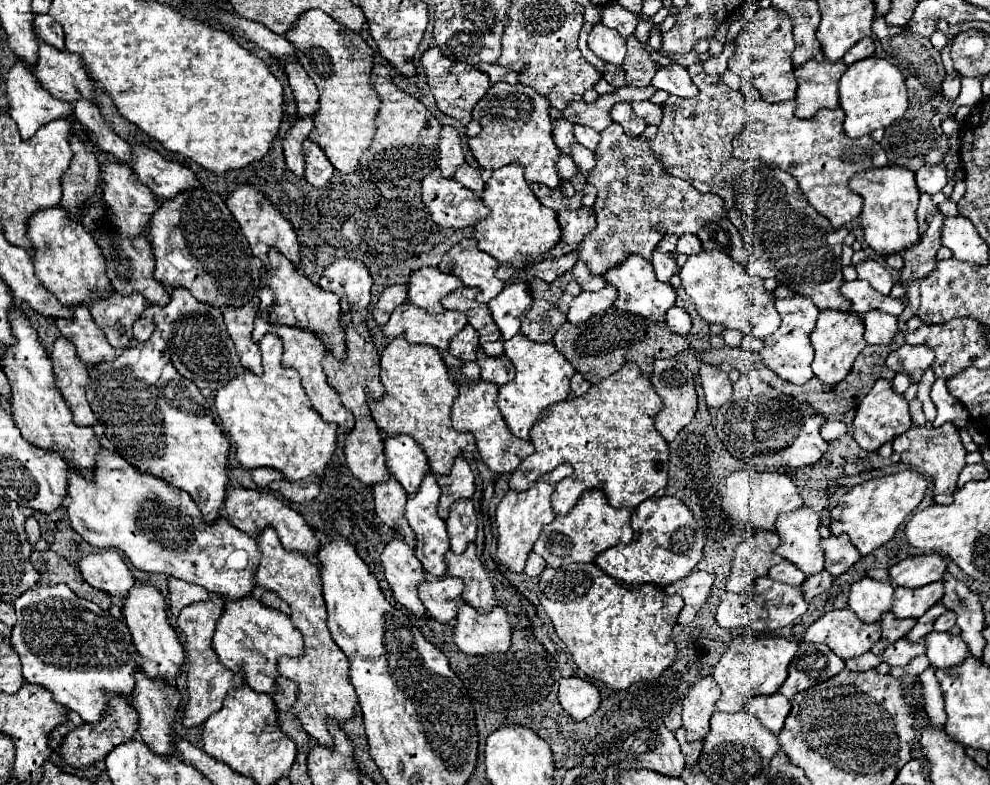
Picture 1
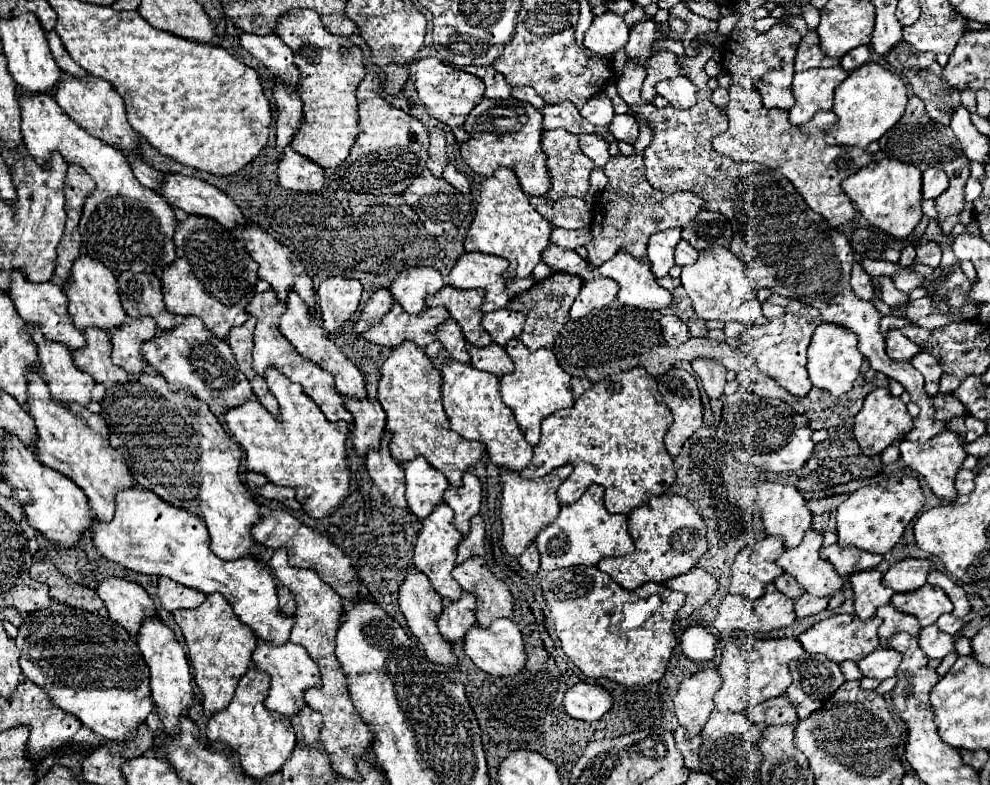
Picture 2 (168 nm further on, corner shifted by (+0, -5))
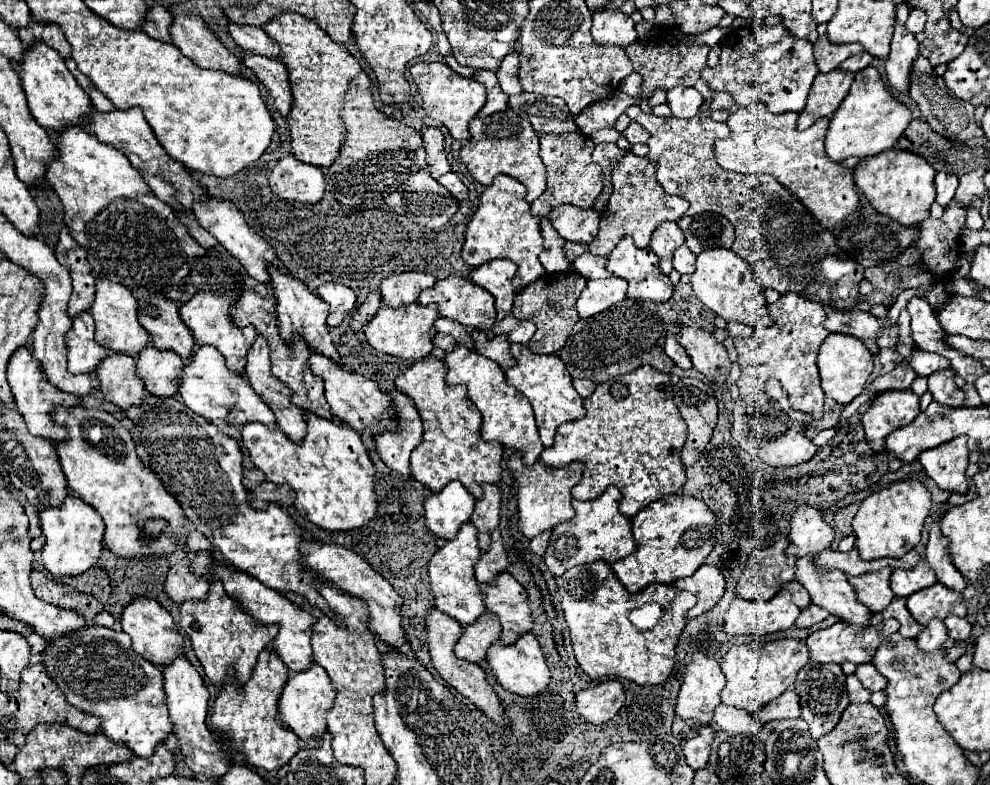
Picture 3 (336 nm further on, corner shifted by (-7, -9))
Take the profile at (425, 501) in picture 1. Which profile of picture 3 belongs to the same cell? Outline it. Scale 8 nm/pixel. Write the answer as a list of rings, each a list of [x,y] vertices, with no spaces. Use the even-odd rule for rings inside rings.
[[[464,522],[454,538],[446,540],[444,546],[436,550],[436,554],[430,558],[428,574],[430,574],[430,590],[434,594],[436,608],[452,618],[456,618],[460,624],[472,624],[478,614],[486,612],[484,600],[478,590],[478,582],[474,580],[474,560],[478,560],[480,550],[476,546],[476,526],[472,522]]]

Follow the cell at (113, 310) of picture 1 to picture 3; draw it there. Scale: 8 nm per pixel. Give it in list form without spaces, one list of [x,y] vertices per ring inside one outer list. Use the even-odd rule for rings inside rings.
[[[154,344],[142,348],[136,356],[136,374],[144,380],[144,386],[154,396],[174,396],[178,392],[178,372],[182,370],[182,358],[172,350],[158,350]]]

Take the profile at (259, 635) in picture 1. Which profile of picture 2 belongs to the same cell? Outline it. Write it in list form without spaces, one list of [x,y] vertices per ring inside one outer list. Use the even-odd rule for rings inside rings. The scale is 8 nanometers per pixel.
[[[259,640],[257,650],[253,654],[253,662],[257,668],[271,674],[271,688],[269,688],[269,696],[265,700],[265,706],[285,718],[289,718],[289,716],[301,712],[301,708],[305,708],[303,692],[307,688],[317,688],[319,680],[321,680],[319,666],[311,660],[307,650],[303,646],[297,646],[291,642],[287,642],[283,646],[271,646],[271,644]]]

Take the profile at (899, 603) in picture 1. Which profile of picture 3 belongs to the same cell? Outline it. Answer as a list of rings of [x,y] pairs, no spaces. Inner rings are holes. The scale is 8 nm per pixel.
[[[934,584],[930,588],[918,590],[906,598],[906,606],[914,620],[922,626],[926,626],[932,618],[948,618],[950,614],[966,616],[964,598],[958,592],[950,592],[948,588],[942,588],[942,584]]]

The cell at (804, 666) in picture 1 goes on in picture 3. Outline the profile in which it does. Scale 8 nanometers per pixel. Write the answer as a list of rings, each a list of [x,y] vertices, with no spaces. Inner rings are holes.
[[[808,662],[806,666],[802,666],[796,678],[796,692],[800,696],[802,718],[808,722],[812,738],[820,738],[826,732],[830,732],[838,724],[844,708],[850,704],[846,690],[846,676],[838,664]]]

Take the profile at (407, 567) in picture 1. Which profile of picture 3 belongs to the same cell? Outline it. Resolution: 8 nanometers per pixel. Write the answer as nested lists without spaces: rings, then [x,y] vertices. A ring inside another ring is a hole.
[[[430,608],[426,612],[426,618],[424,618],[424,624],[426,624],[426,634],[428,634],[428,650],[430,650],[430,658],[432,658],[432,664],[434,668],[438,670],[438,674],[450,684],[454,686],[462,696],[466,696],[472,704],[476,704],[490,720],[494,720],[496,724],[506,724],[506,718],[502,716],[502,706],[500,706],[500,700],[496,696],[496,692],[490,688],[490,684],[486,682],[486,674],[480,666],[476,664],[470,664],[462,658],[458,658],[454,654],[454,644],[458,640],[458,636],[462,634],[462,626],[458,624],[458,620],[450,618],[450,616],[444,616],[444,612],[436,610],[436,608]]]

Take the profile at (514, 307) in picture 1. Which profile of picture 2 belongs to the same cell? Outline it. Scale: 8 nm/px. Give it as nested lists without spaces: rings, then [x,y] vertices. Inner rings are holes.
[[[501,308],[501,310],[485,314],[481,324],[499,346],[505,346],[511,338],[517,338],[521,334],[523,324],[525,324],[525,316],[521,312]]]

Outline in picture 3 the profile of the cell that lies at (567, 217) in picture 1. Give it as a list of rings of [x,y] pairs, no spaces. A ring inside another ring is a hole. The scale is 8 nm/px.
[[[566,242],[566,244],[564,244],[564,252],[566,252],[566,256],[570,256],[570,260],[578,258],[580,254],[584,254],[586,248],[588,248],[588,246],[582,244],[582,242]]]

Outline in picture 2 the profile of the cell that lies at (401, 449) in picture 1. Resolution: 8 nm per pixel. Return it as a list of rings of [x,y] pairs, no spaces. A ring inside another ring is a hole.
[[[423,456],[403,464],[407,476],[407,502],[409,510],[419,518],[427,518],[437,504],[443,504],[443,494],[449,488],[449,480],[435,470]]]

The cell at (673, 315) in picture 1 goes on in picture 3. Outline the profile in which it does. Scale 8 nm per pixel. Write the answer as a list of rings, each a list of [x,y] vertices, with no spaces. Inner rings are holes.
[[[678,332],[666,336],[664,352],[674,360],[676,366],[680,366],[680,368],[692,368],[692,362],[690,362],[690,356],[688,356],[686,348],[678,342]]]

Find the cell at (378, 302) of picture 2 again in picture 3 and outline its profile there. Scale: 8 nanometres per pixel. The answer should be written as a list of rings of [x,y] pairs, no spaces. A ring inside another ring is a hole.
[[[376,290],[376,292],[370,292],[370,296],[366,298],[366,302],[360,304],[360,306],[354,310],[354,314],[352,314],[352,322],[350,322],[352,330],[354,330],[354,332],[360,332],[360,330],[376,316],[376,312],[380,310],[380,306],[382,306],[382,296],[380,296],[380,292],[378,292],[378,290]]]

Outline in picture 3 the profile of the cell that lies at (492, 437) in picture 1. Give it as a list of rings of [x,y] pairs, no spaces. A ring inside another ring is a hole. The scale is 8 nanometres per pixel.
[[[456,344],[454,350],[446,354],[446,368],[448,368],[448,374],[446,374],[448,384],[466,386],[468,398],[480,410],[480,414],[482,414],[482,426],[480,426],[482,438],[486,442],[496,440],[502,446],[508,446],[512,450],[522,452],[524,466],[532,468],[536,464],[540,452],[544,450],[544,446],[538,438],[538,428],[534,422],[530,402],[520,392],[514,392],[514,388],[510,388],[510,384],[506,384],[504,370],[496,362],[492,362],[492,360],[488,360],[488,358],[468,350],[468,348],[462,348],[460,344]]]

